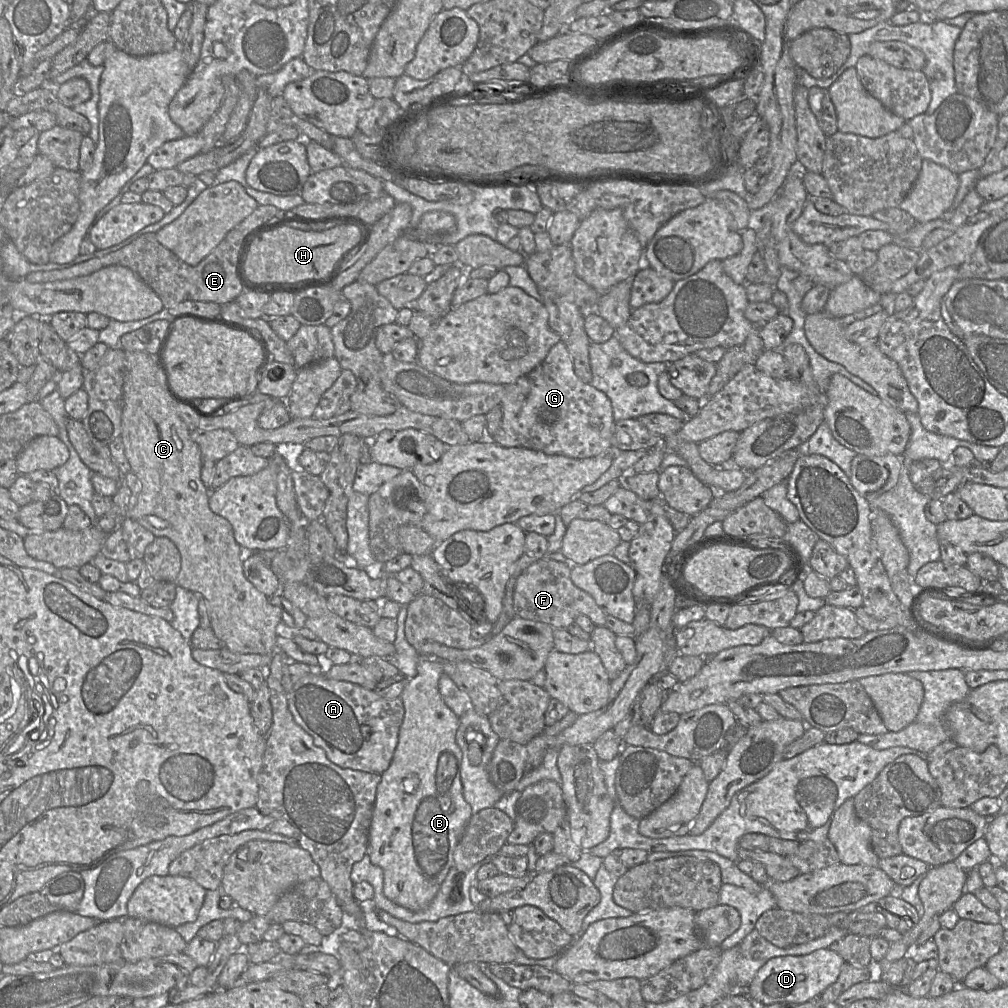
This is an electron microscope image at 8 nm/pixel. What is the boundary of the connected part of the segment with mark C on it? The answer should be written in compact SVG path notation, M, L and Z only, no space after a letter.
M125 351L125 357L121 437L131 471L141 483L136 504L127 511L127 517L149 530L155 537L167 537L176 545L181 555L181 569L174 583L204 596L211 628L231 652L273 655L277 650L276 626L282 620L281 611L245 577L245 550L235 541L231 524L211 511L208 504L209 490L201 481L202 456L199 446L191 439L190 431L175 412L175 403L164 389L162 373L153 355Z

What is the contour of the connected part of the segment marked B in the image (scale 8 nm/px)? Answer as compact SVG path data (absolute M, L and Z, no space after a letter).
M420 657L417 675L409 678L400 696L404 705L404 718L391 763L381 774L377 786L366 851L371 863L383 870L384 895L393 903L411 911L426 909L435 898L453 867L453 852L473 815L471 806L464 799L461 782L462 751L456 743L460 719L445 704L439 692L442 673L443 661Z

